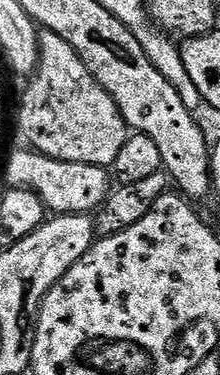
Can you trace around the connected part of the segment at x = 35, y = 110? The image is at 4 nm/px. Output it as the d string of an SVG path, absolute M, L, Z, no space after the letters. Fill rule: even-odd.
M41 30L39 36L40 60L34 74L27 80L28 88L20 99L20 131L28 138L27 146L58 161L82 161L86 165L111 168L130 134L130 128L124 122L118 105L110 97L110 93L106 93L102 85L98 85L78 53L69 43L62 41L58 33Z

